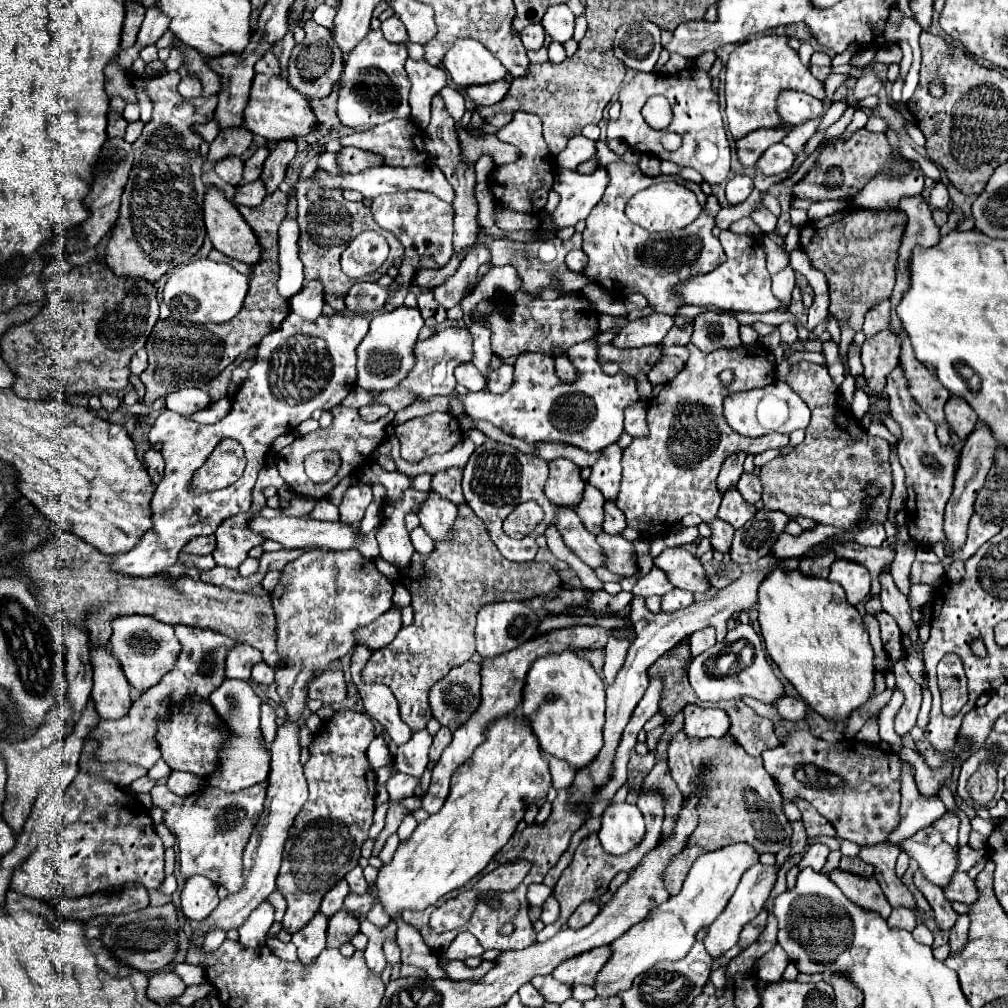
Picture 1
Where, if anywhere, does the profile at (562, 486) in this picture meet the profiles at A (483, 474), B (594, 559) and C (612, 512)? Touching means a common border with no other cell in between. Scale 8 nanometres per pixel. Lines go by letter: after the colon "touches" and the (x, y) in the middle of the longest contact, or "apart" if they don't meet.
A: touches (544, 486)
B: touches (564, 505)
C: apart

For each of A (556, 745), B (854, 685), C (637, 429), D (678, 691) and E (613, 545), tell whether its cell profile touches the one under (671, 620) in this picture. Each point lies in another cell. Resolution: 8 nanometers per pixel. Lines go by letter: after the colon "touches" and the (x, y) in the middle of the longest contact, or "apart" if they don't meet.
A: touches (601, 731)
B: touches (758, 587)
C: apart
D: touches (660, 657)
E: apart

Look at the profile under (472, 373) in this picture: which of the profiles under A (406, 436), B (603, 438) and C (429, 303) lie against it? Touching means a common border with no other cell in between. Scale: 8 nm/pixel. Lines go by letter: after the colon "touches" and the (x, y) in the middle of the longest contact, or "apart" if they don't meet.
A: apart
B: touches (478, 390)
C: apart

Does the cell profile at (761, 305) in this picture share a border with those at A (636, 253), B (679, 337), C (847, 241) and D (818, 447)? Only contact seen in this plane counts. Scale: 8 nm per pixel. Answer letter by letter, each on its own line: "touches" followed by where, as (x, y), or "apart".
A: touches (700, 274)
B: apart
C: apart
D: apart

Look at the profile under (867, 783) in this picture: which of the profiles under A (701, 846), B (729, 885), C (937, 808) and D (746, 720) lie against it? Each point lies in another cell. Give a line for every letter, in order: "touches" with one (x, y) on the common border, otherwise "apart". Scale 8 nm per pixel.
A: touches (772, 777)
B: apart
C: touches (900, 800)
D: touches (769, 748)

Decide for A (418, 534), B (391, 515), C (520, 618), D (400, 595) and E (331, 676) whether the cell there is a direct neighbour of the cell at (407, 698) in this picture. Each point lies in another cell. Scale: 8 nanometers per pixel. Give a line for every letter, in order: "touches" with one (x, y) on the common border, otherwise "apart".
A: touches (428, 554)
B: touches (409, 562)
C: touches (477, 613)
D: touches (407, 590)
E: apart

